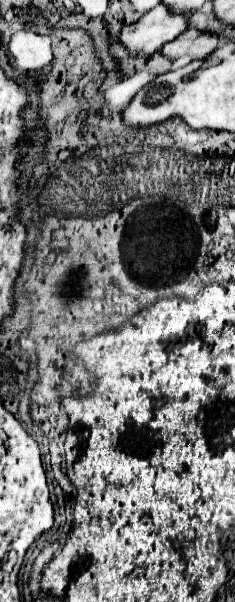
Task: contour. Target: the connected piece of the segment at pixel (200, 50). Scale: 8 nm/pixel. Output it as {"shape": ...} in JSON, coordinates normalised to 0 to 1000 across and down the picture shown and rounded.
{"shape":[[[787,50],[770,60],[728,66],[719,73],[694,76],[694,93],[702,96],[770,96],[770,93],[813,93],[813,96],[872,96],[889,93],[915,80],[932,76],[923,56],[898,56],[881,50]]]}

